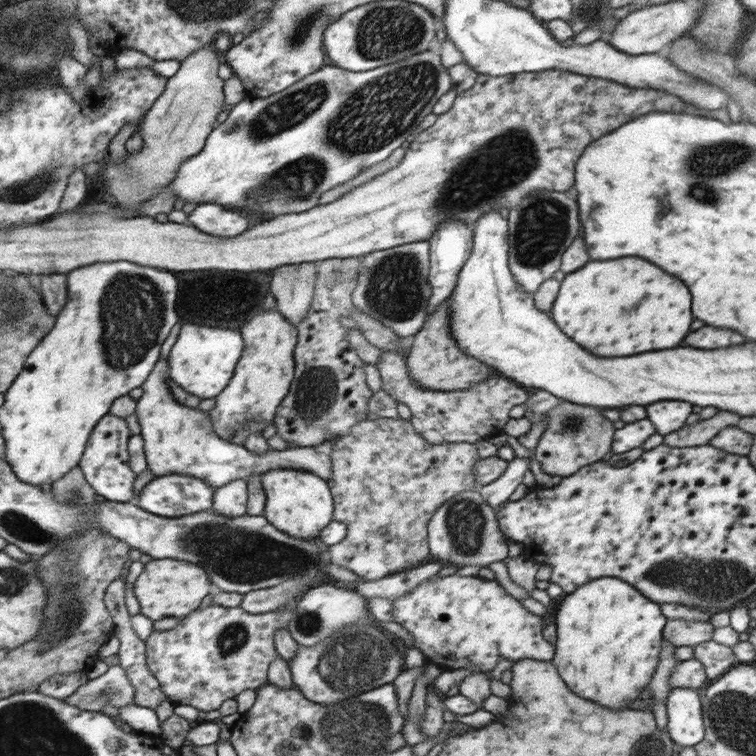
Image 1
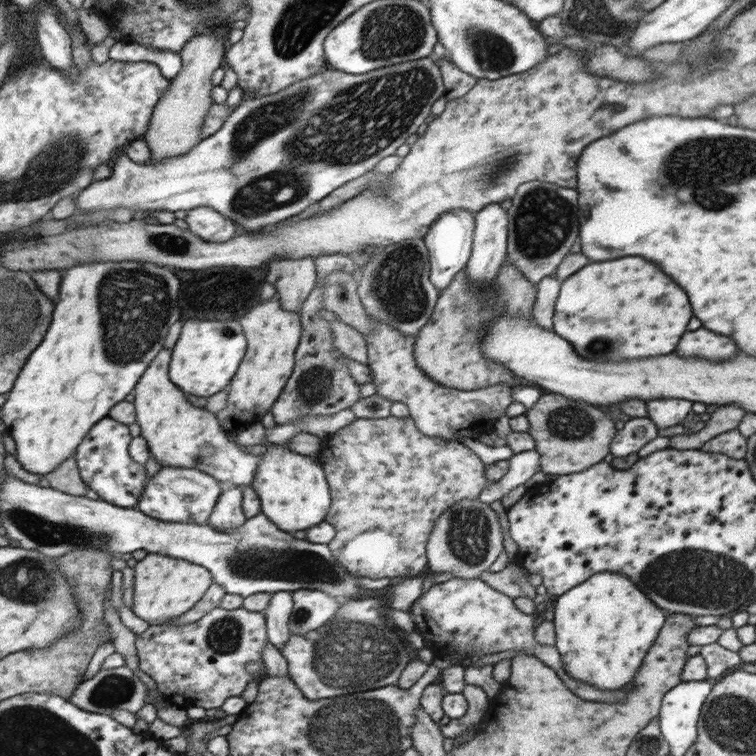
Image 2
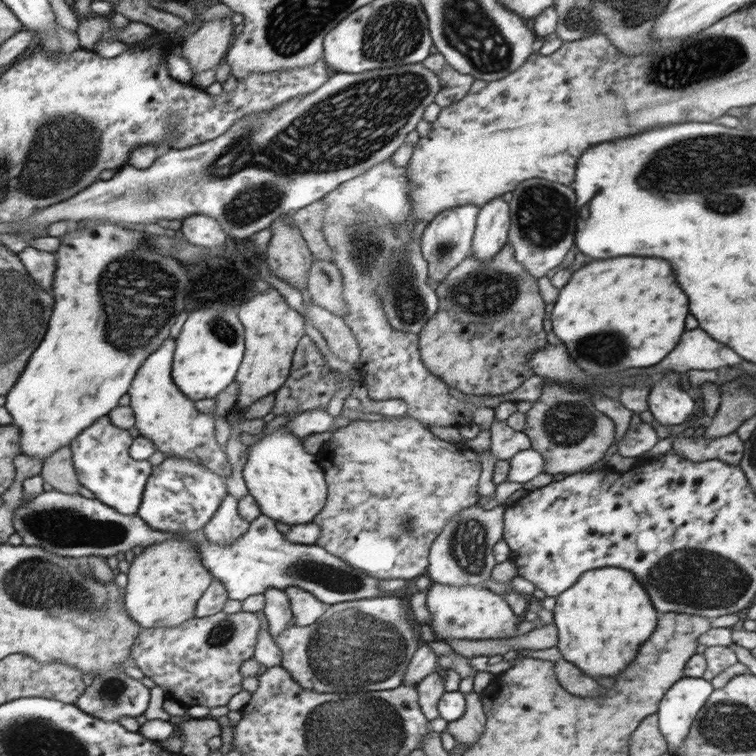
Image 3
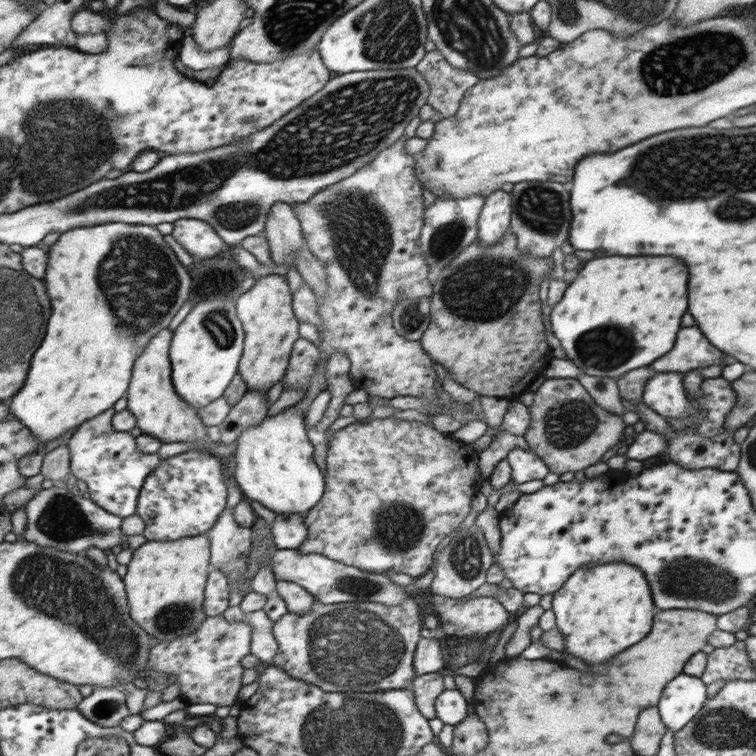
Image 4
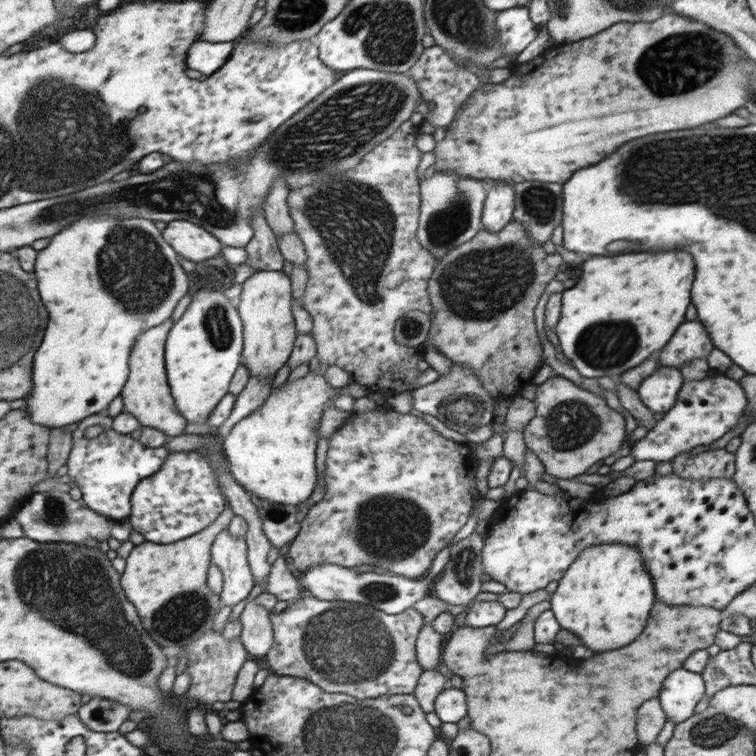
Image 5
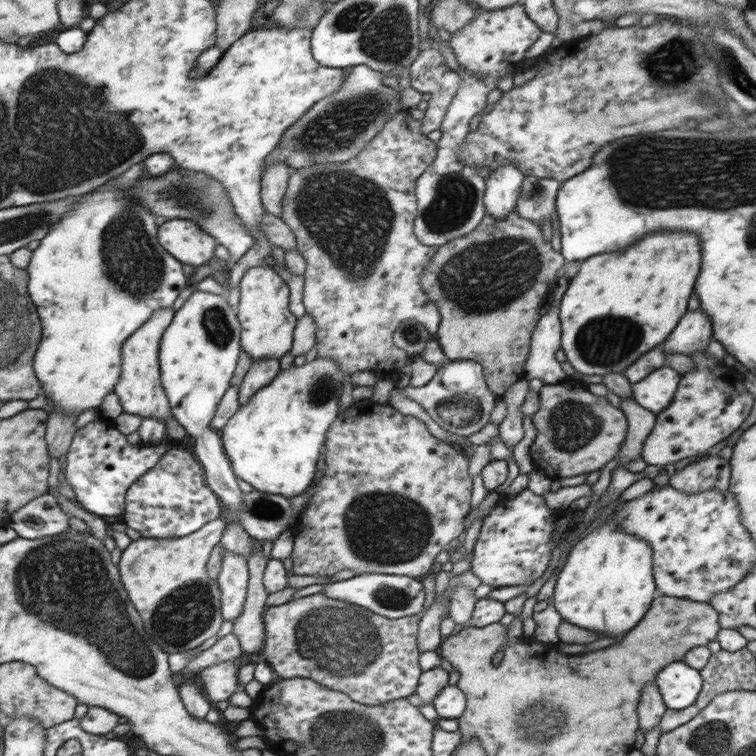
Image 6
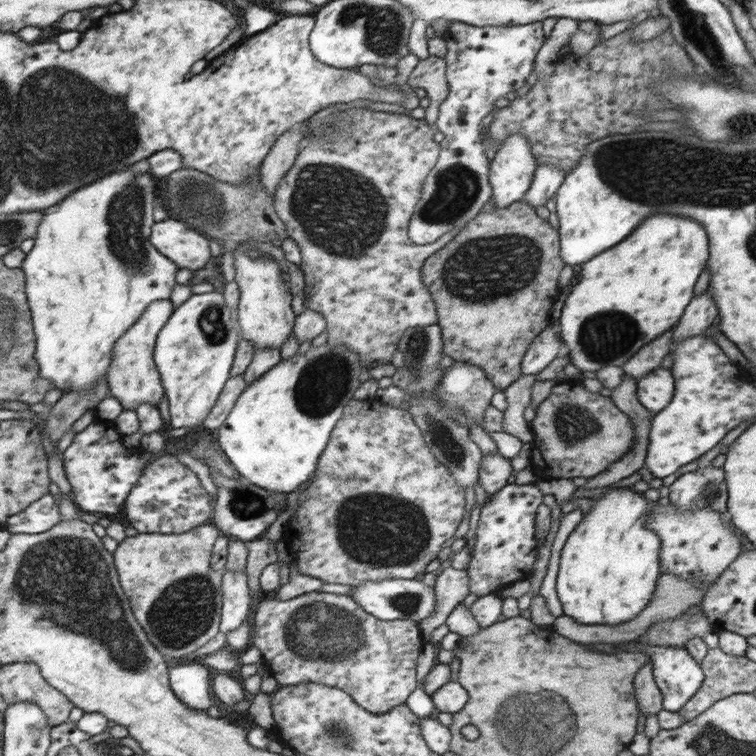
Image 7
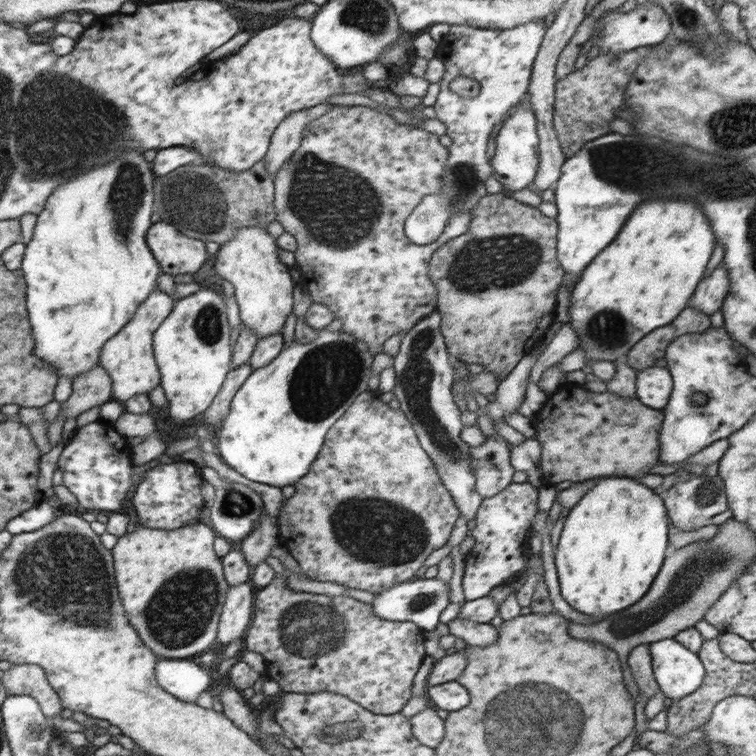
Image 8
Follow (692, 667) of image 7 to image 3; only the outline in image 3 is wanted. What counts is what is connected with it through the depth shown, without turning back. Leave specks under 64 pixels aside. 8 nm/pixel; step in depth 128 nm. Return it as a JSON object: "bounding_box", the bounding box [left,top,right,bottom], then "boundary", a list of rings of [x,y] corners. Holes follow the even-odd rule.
{"bounding_box":[656,677,713,754],"boundary":[[[684,677],[669,688],[656,712],[668,752],[673,754],[684,744],[698,711],[713,690],[709,680],[694,677]]]}

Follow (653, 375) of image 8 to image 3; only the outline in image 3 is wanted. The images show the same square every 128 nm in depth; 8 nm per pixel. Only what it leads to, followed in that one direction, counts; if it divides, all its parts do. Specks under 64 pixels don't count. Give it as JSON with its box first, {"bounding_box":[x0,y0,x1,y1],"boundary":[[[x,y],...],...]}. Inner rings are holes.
{"bounding_box":[650,380,694,427],"boundary":[[[662,380],[662,384],[658,384],[658,388],[652,388],[650,392],[650,412],[662,425],[670,424],[670,427],[682,425],[686,416],[692,414],[692,410],[694,400],[668,380]]]}

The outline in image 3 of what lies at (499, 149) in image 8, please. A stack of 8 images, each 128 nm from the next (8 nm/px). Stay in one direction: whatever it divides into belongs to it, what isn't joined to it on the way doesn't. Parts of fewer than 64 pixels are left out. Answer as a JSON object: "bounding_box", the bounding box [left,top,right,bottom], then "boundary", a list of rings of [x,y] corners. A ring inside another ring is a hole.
{"bounding_box":[473,196,510,262],"boundary":[[[505,196],[490,200],[481,207],[477,216],[476,234],[473,236],[474,258],[490,262],[505,248],[510,232],[510,212]]]}

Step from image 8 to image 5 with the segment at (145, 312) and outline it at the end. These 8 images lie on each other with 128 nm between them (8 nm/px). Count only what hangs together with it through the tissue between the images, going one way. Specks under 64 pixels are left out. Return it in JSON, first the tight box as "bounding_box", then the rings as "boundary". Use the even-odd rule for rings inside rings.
{"bounding_box":[121,320,189,438],"boundary":[[[166,320],[158,328],[146,332],[142,340],[138,340],[138,352],[134,352],[134,376],[129,376],[130,384],[125,384],[126,392],[121,392],[125,412],[132,414],[141,426],[156,428],[164,432],[168,438],[184,434],[189,424],[187,418],[179,412],[177,401],[172,397],[167,382],[164,342],[170,332],[170,326],[172,320]]]}

